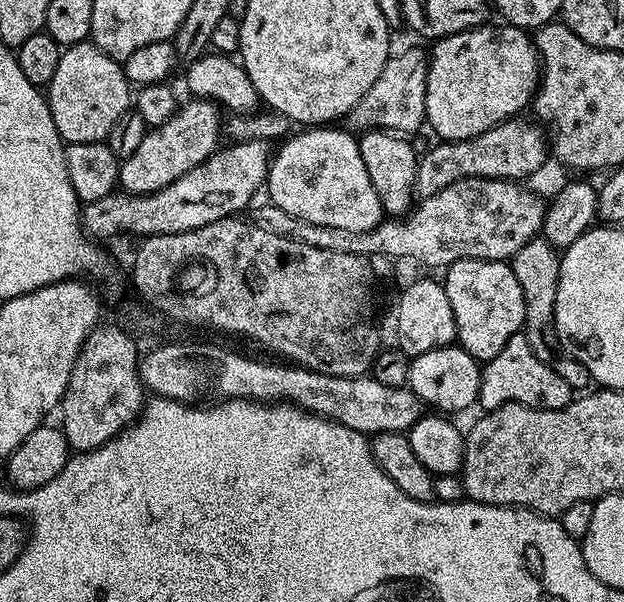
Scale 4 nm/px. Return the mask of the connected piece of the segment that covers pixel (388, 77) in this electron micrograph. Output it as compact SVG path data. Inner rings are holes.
M406 49L403 53L397 53L398 52L395 52L393 55L387 57L384 67L376 79L376 83L372 83L372 87L368 87L366 94L362 96L357 105L350 110L348 121L351 121L351 123L355 125L355 127L353 126L355 130L393 131L399 135L410 135L413 129L418 129L421 125L424 125L426 121L426 76L430 70L427 54L425 52L422 54L418 49ZM386 81L388 81L388 83L394 83L394 87L396 87L396 81L404 81L404 83L398 85L398 87L400 87L398 91L396 91L396 89L392 91L392 97L386 97L386 93L384 93Z

